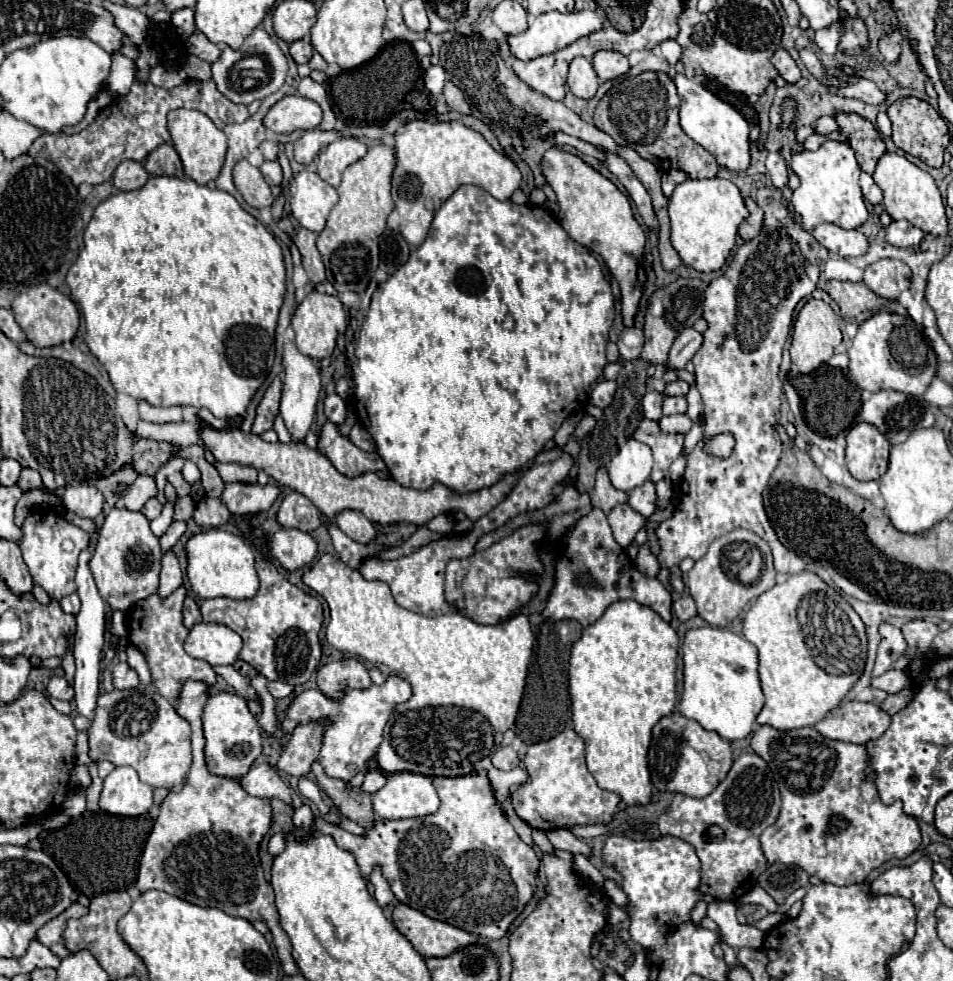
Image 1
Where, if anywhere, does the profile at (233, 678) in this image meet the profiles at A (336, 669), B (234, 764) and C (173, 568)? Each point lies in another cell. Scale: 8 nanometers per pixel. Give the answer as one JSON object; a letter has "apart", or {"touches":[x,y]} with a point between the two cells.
{"A":"apart","B":{"touches":[240,695]},"C":"apart"}

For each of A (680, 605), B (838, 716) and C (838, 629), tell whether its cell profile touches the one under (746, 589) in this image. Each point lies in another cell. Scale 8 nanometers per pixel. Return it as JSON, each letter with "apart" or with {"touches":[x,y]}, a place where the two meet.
{"A":{"touches":[694,602]},"B":"apart","C":{"touches":[766,590]}}

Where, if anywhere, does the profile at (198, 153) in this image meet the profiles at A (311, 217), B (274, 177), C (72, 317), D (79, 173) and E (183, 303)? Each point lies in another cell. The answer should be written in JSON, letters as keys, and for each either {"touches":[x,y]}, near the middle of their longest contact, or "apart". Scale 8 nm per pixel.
{"A":"apart","B":"apart","C":"apart","D":{"touches":[183,107]},"E":{"touches":[197,182]}}

